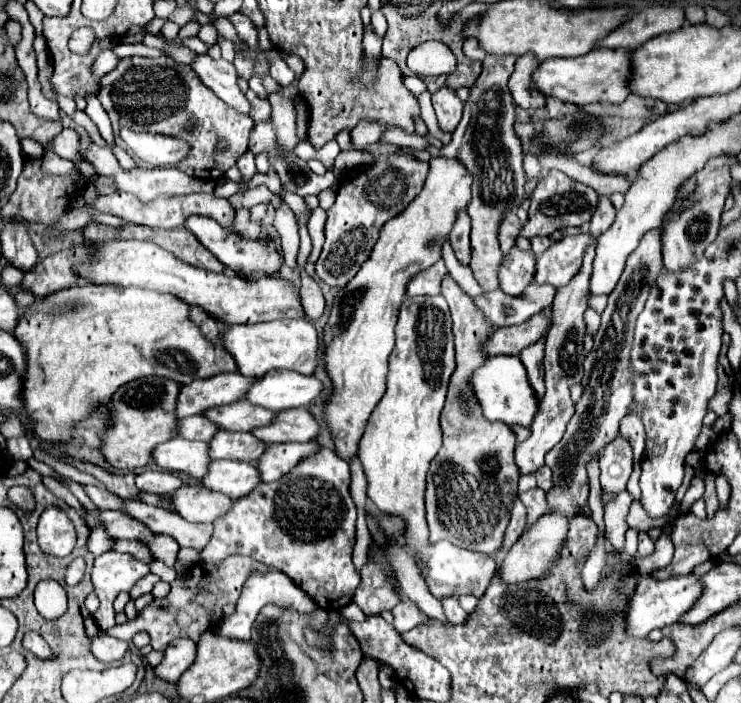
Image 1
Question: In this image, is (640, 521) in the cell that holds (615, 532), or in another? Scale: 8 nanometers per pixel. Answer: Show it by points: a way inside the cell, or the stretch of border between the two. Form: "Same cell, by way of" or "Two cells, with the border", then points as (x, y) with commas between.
Two cells, with the border (629, 528), (627, 515), (630, 506), (632, 505), (632, 502), (635, 502)

